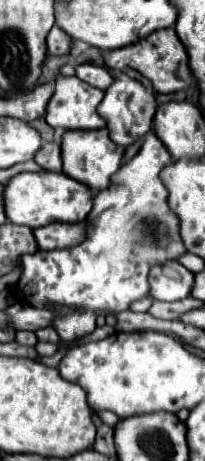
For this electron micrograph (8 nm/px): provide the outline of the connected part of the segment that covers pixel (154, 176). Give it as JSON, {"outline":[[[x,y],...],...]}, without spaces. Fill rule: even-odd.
{"outline":[[[146,135],[142,149],[138,155],[128,161],[122,171],[114,175],[114,185],[106,191],[100,191],[94,197],[94,207],[84,221],[86,233],[84,241],[70,249],[56,249],[56,251],[36,251],[32,255],[20,257],[20,279],[16,289],[24,295],[18,295],[24,303],[42,309],[50,305],[64,305],[72,307],[72,313],[58,313],[58,319],[52,319],[52,327],[58,331],[60,341],[72,341],[76,337],[88,335],[96,328],[96,317],[100,311],[108,313],[122,313],[134,301],[144,299],[150,295],[148,273],[150,267],[162,265],[172,259],[180,259],[186,253],[186,245],[180,237],[180,219],[168,207],[168,191],[160,179],[160,171],[166,163],[172,163],[170,153],[162,145],[156,135]]]}

